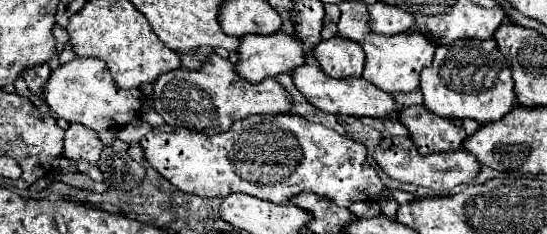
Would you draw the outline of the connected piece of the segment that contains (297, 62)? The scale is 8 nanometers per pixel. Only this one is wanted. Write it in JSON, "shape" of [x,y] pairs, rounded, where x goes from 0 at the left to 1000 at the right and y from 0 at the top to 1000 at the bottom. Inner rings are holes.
{"shape":[[[506,132],[499,150],[448,150],[441,167],[433,226],[437,226],[437,269],[430,278],[433,312],[463,355],[473,355],[488,329],[506,329],[514,312],[532,312],[536,295],[558,269],[554,184],[543,167],[543,150],[525,150],[517,132]]]}

